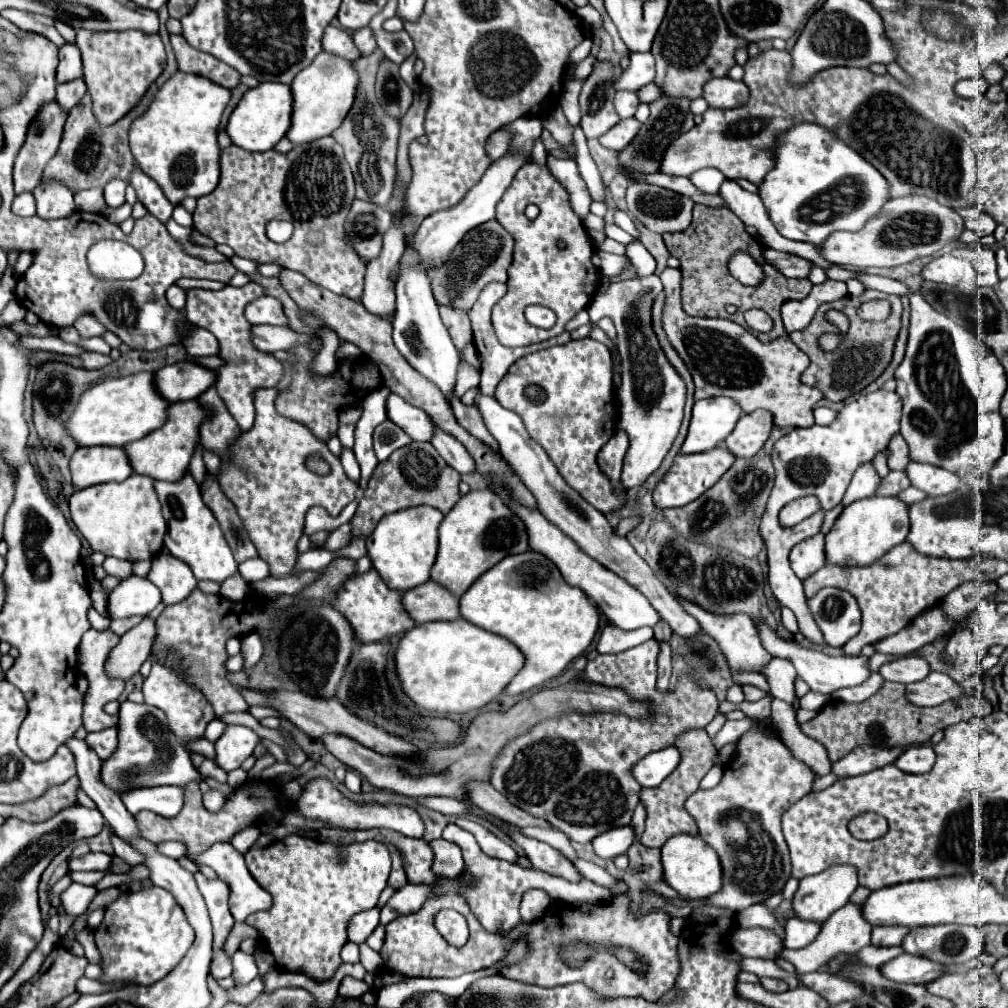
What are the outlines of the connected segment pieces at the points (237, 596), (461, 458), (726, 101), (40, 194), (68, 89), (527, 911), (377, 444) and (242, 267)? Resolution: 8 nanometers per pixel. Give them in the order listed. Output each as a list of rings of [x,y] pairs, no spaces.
[[[234,575],[232,579],[226,579],[220,587],[220,595],[226,597],[226,599],[232,599],[232,601],[244,601],[250,593],[250,587],[248,583],[240,577],[240,575]]]
[[[436,427],[436,435],[434,435],[434,439],[432,439],[432,445],[434,445],[434,449],[440,453],[440,457],[452,467],[452,469],[456,469],[458,473],[474,473],[476,471],[476,463],[474,463],[474,459],[470,457],[470,453],[462,447],[462,443],[460,441],[456,441],[456,439],[452,439],[448,433],[444,433],[444,431],[440,431],[438,427]]]
[[[730,77],[710,79],[702,89],[702,97],[708,107],[734,109],[748,101],[748,87],[742,81],[732,81]]]
[[[40,181],[32,191],[36,197],[36,215],[42,219],[60,219],[76,211],[74,193],[58,181]]]
[[[80,77],[80,79],[74,79],[74,81],[68,81],[68,83],[58,85],[56,91],[58,91],[58,95],[56,95],[58,103],[64,105],[66,111],[70,111],[70,109],[72,109],[76,103],[80,103],[80,99],[84,97],[84,93],[86,93],[86,83],[84,83],[84,79]]]
[[[532,889],[528,893],[524,893],[522,897],[522,905],[520,905],[520,915],[524,921],[532,921],[532,919],[540,919],[540,915],[546,911],[550,903],[550,897],[544,891]]]
[[[386,419],[384,423],[380,423],[380,429],[374,431],[374,451],[378,461],[388,459],[388,455],[392,455],[396,449],[408,445],[412,439],[408,435],[404,435],[404,431],[400,431],[400,427],[396,427],[396,423],[392,423],[390,419]]]
[[[234,255],[230,261],[232,261],[232,265],[236,265],[236,269],[238,269],[238,271],[242,271],[242,273],[246,273],[246,275],[250,275],[250,273],[256,273],[256,267],[258,267],[258,263],[254,263],[254,261],[250,261],[250,259],[244,259],[244,257],[238,257],[238,255]]]

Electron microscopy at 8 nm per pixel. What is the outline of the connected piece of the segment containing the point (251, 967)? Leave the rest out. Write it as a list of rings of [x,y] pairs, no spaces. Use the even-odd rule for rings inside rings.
[[[236,951],[232,957],[232,963],[234,963],[232,977],[236,979],[236,985],[246,985],[254,977],[258,977],[258,967],[256,967],[254,955],[246,955],[242,951]]]

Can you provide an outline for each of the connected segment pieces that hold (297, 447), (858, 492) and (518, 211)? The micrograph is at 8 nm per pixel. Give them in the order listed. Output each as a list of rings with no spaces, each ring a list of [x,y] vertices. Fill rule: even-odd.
[[[276,389],[256,391],[254,427],[240,435],[232,449],[232,461],[222,463],[224,475],[220,475],[220,489],[236,505],[250,539],[256,543],[258,555],[270,565],[272,577],[288,577],[294,573],[298,557],[296,543],[302,537],[304,515],[310,505],[322,505],[330,515],[340,515],[340,511],[354,501],[358,485],[346,477],[340,459],[334,457],[308,427],[280,417],[274,409],[276,393]],[[312,455],[320,455],[328,463],[330,475],[318,475],[306,467],[306,459]]]
[[[866,463],[864,467],[860,467],[860,471],[856,471],[844,499],[842,499],[842,507],[848,507],[850,503],[862,499],[862,497],[868,497],[868,495],[874,495],[876,489],[880,485],[880,477],[878,473],[874,471],[872,463]]]
[[[526,163],[518,169],[512,185],[496,207],[496,219],[514,237],[514,261],[508,269],[508,293],[492,309],[492,325],[500,343],[520,347],[538,343],[560,335],[564,325],[580,311],[586,309],[602,283],[600,269],[592,263],[596,251],[580,217],[572,211],[568,191],[550,173],[546,165]],[[534,203],[540,209],[536,219],[528,219],[524,209]],[[564,239],[566,249],[558,249],[556,241]],[[528,305],[544,305],[556,313],[552,329],[540,329],[526,321],[524,309]]]

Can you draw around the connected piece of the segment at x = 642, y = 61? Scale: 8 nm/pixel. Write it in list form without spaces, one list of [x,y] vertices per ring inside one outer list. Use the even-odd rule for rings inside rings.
[[[632,53],[630,67],[620,73],[614,83],[616,91],[638,91],[640,87],[652,83],[654,79],[654,59],[652,53]]]

